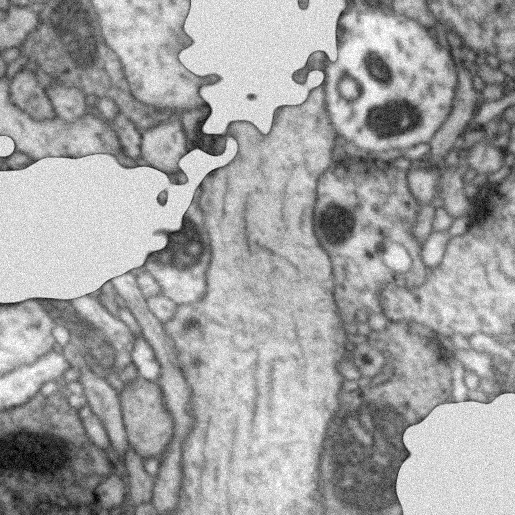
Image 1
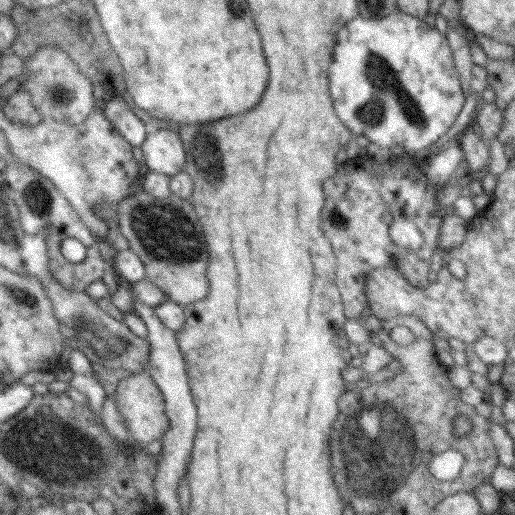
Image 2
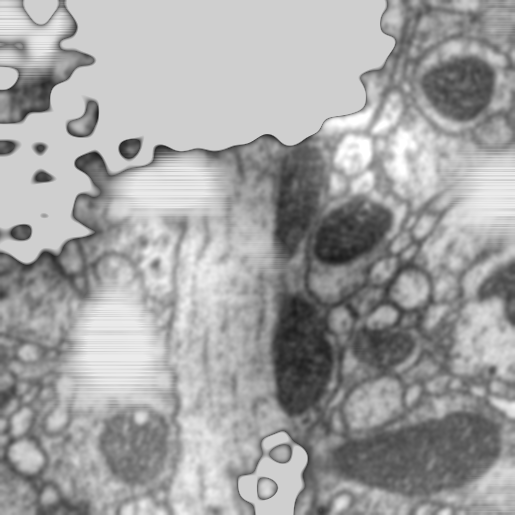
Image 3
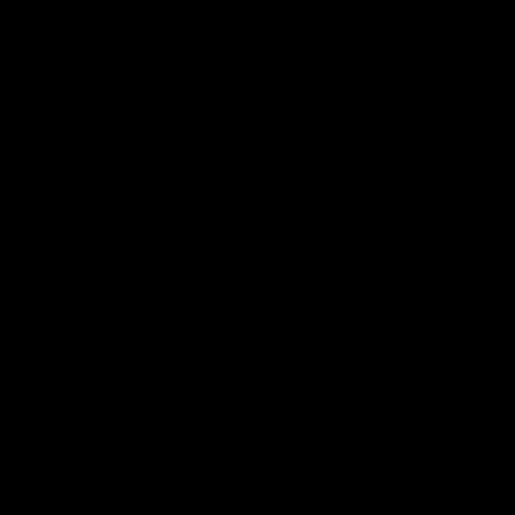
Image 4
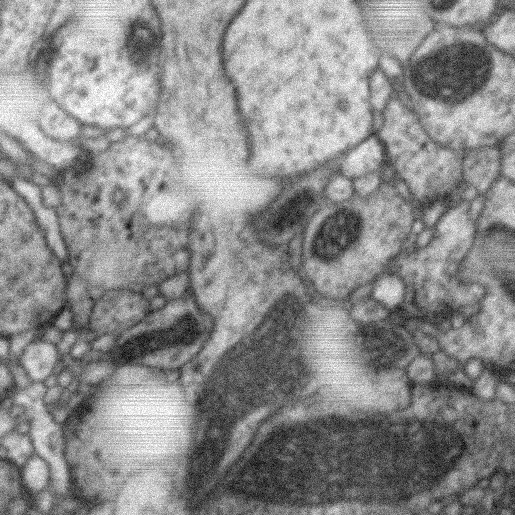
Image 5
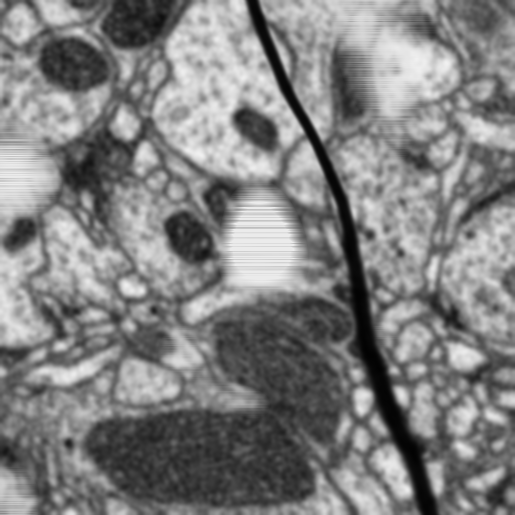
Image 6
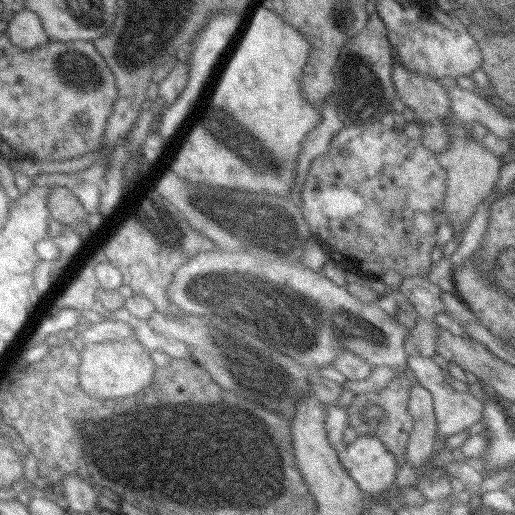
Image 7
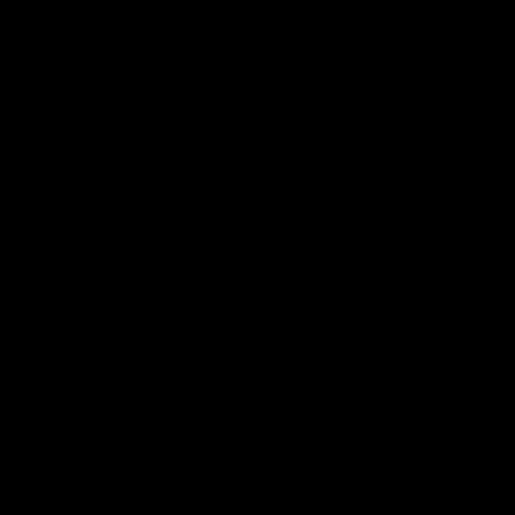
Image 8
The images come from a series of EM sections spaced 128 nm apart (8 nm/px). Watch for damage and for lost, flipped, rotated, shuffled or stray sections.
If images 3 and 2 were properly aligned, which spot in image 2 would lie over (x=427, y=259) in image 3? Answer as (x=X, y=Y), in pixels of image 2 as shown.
(x=87, y=259)

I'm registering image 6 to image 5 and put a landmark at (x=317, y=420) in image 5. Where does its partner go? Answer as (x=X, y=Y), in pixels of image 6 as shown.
(x=209, y=415)

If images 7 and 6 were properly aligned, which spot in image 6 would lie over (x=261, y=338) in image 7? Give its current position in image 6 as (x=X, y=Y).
(x=291, y=341)

